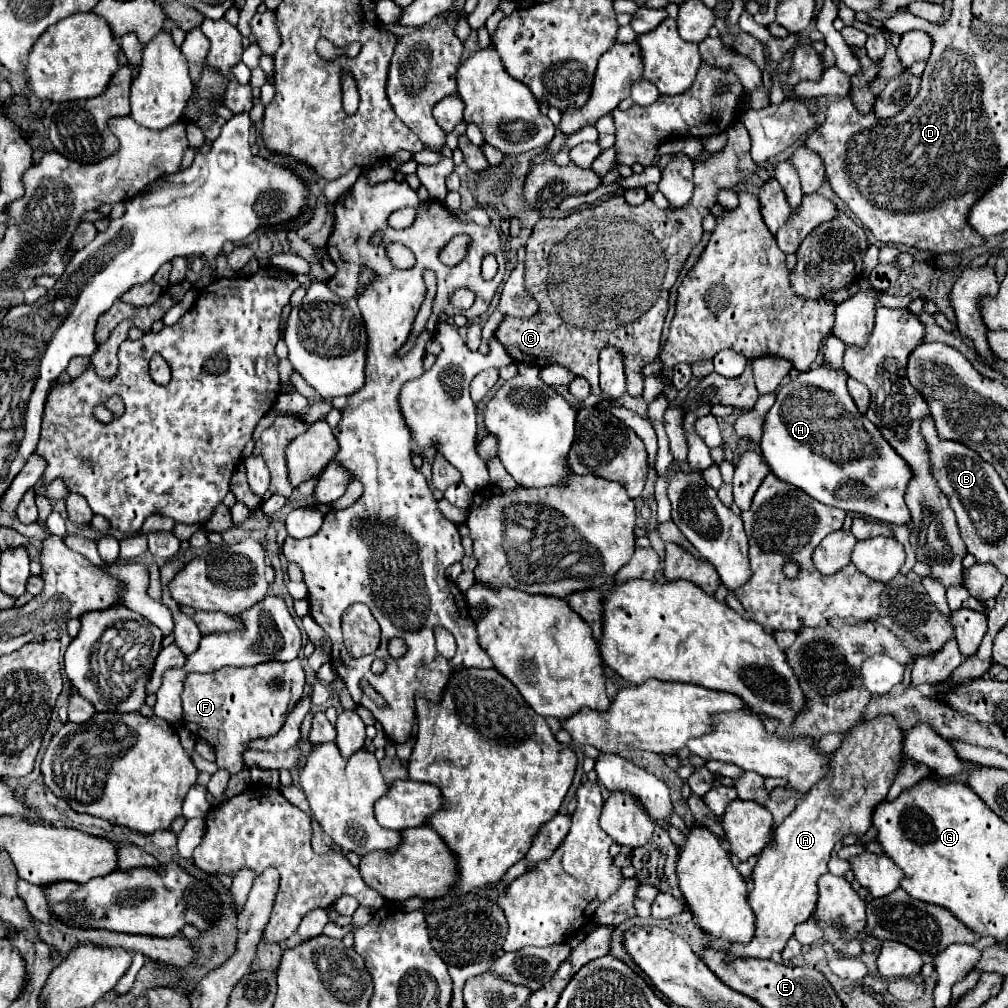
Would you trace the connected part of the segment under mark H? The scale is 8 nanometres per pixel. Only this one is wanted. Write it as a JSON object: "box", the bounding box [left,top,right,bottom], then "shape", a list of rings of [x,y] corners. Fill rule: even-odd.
{"box":[761,364,911,524],"shape":[[[821,364],[783,384],[777,392],[775,404],[763,420],[761,456],[779,480],[807,492],[821,504],[835,506],[845,512],[859,512],[887,524],[909,524],[911,516],[903,496],[911,480],[911,470],[887,440],[883,440],[879,428],[875,428],[875,424],[857,410],[851,394],[847,392],[847,378],[849,376],[845,372],[837,372],[827,364]]]}

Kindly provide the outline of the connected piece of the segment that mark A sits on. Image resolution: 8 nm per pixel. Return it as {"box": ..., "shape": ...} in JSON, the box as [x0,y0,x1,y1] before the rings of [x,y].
{"box":[729,716,903,958],"shape":[[[883,716],[883,720],[861,722],[849,732],[847,740],[833,754],[831,776],[827,776],[823,784],[815,784],[815,788],[811,788],[811,792],[807,792],[807,796],[801,798],[797,808],[779,826],[775,826],[773,840],[759,854],[759,862],[753,870],[753,886],[749,890],[749,904],[757,916],[755,938],[747,944],[731,944],[729,956],[771,958],[773,952],[781,952],[785,948],[787,940],[795,932],[795,926],[805,922],[813,914],[817,904],[817,880],[827,872],[827,862],[831,858],[835,844],[841,842],[847,834],[865,834],[871,828],[875,804],[879,804],[887,796],[887,790],[895,780],[903,756],[901,746],[903,730],[895,726],[891,716]]]}

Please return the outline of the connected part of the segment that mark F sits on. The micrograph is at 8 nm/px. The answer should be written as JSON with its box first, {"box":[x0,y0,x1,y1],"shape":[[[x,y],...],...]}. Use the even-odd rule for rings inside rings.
{"box":[181,658,305,776],"shape":[[[299,658],[293,662],[267,662],[251,668],[227,666],[211,674],[187,674],[181,694],[183,722],[189,732],[215,748],[215,764],[235,776],[243,768],[247,744],[277,734],[289,716],[289,694],[293,710],[303,698],[303,690],[305,672]]]}

